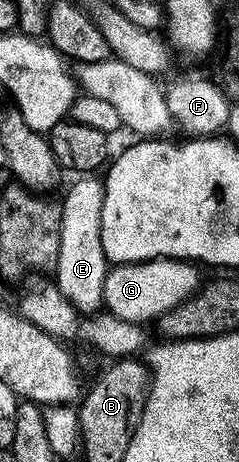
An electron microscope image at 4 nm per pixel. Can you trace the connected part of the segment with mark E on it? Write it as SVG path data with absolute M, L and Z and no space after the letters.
M83 175L67 193L67 198L62 198L63 222L61 223L61 255L57 255L57 267L53 274L54 284L73 303L73 307L84 315L90 315L103 305L103 288L105 275L109 262L105 251L101 247L101 203L103 202L103 183L98 176Z

